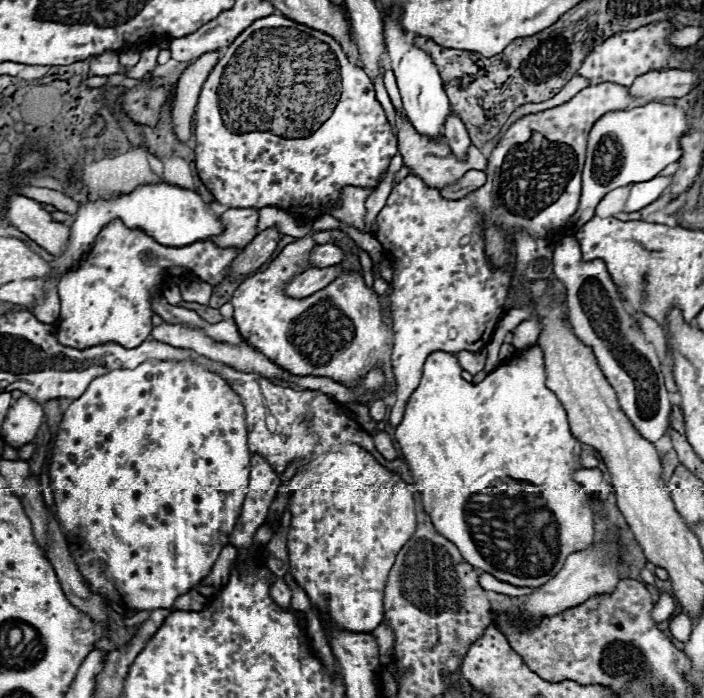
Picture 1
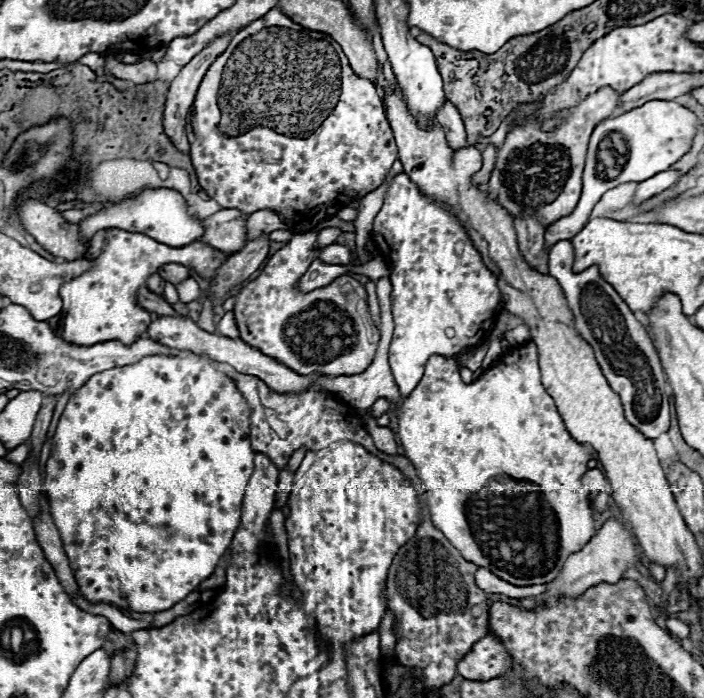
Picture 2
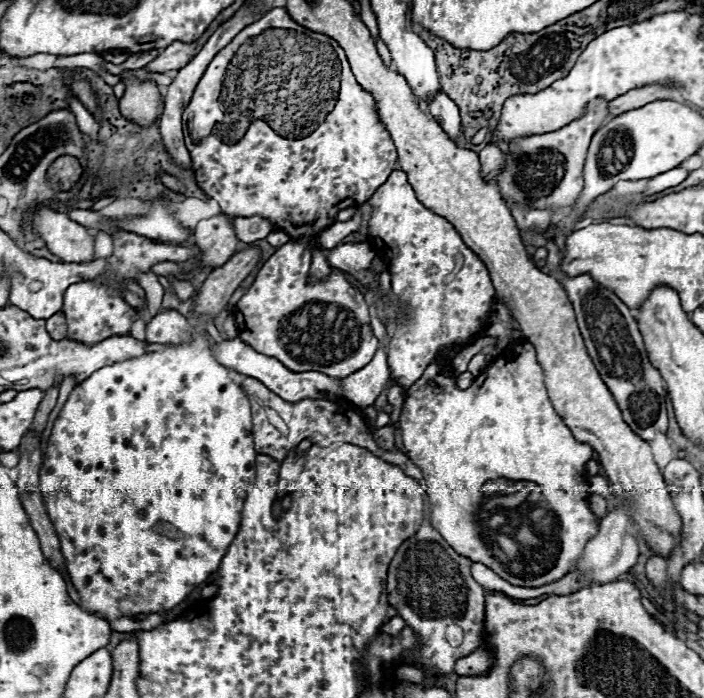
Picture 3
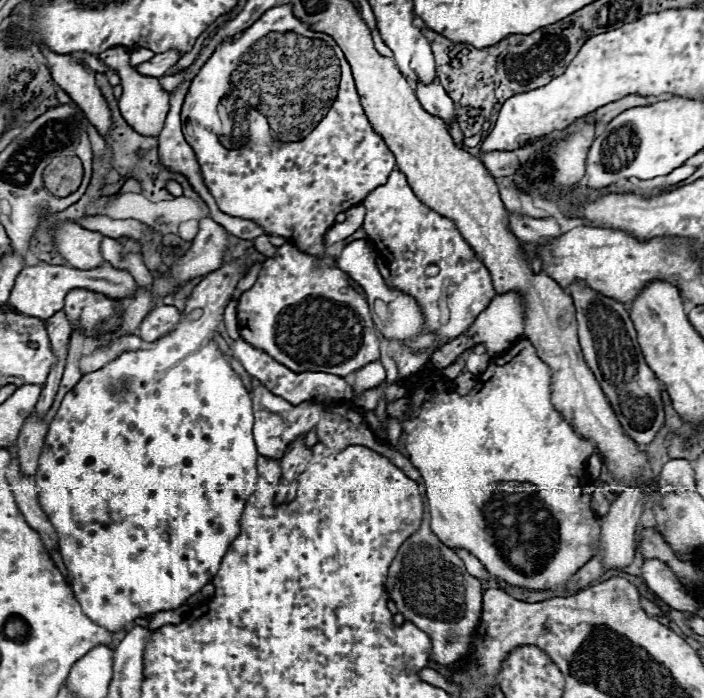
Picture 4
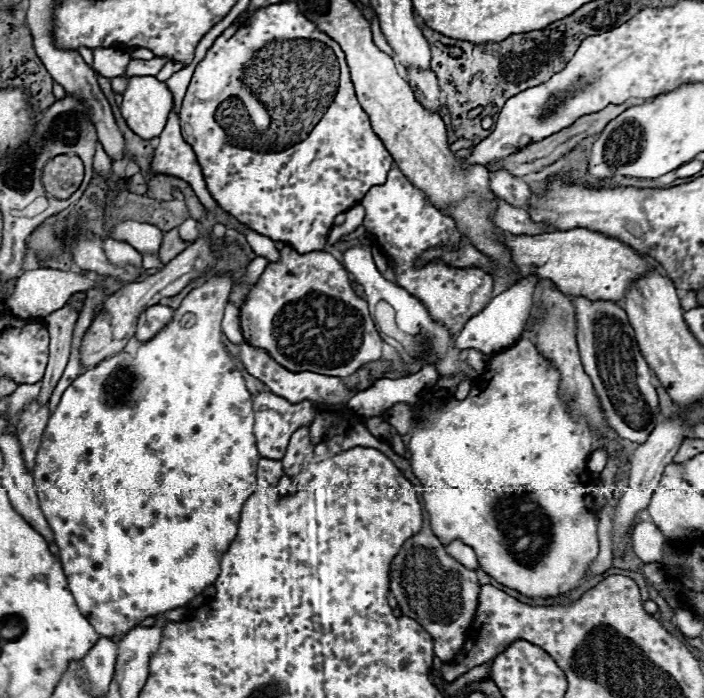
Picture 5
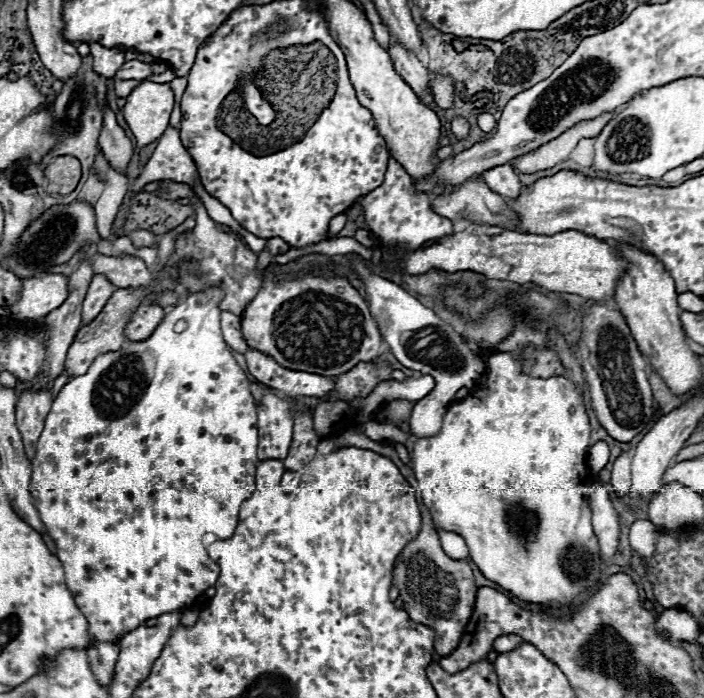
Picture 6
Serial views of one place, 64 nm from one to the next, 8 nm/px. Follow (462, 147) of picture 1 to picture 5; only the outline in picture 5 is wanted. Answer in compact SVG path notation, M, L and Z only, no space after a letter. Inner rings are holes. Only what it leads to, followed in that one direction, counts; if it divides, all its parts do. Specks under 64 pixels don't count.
M408 68L406 78L416 94L416 98L430 110L438 112L442 106L446 106L440 98L440 88L436 84L436 74L430 70L420 70L420 68Z

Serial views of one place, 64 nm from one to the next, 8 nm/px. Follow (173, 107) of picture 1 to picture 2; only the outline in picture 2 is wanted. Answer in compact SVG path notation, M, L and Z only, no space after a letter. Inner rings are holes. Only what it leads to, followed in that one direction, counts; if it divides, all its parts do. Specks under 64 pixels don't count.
M232 32L230 34L222 34L218 38L214 38L200 54L196 54L182 70L180 74L174 78L174 82L170 84L170 90L166 94L166 104L164 104L164 132L166 136L170 138L170 142L174 142L174 146L178 146L178 150L182 150L182 154L188 152L188 140L186 140L186 114L190 112L190 106L194 102L194 96L196 96L196 90L206 74L206 70L210 68L210 64L218 58L218 54L222 54L222 50L226 50L226 46L230 44L230 38L232 38Z

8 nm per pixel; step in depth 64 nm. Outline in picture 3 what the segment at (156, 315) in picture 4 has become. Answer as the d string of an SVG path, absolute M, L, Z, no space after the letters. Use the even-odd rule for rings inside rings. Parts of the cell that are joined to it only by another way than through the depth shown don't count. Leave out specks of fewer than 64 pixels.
M160 310L146 324L146 342L148 344L178 344L190 338L192 328L188 320L176 310Z

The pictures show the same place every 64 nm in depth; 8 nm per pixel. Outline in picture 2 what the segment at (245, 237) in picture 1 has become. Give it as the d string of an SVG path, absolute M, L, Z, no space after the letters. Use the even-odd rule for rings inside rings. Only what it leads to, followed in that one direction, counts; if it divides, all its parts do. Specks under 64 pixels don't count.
M220 210L220 212L204 218L202 220L204 234L202 234L200 242L208 244L210 248L214 248L226 256L238 252L246 244L246 238L244 238L246 218L248 218L248 214L244 214L240 210Z

